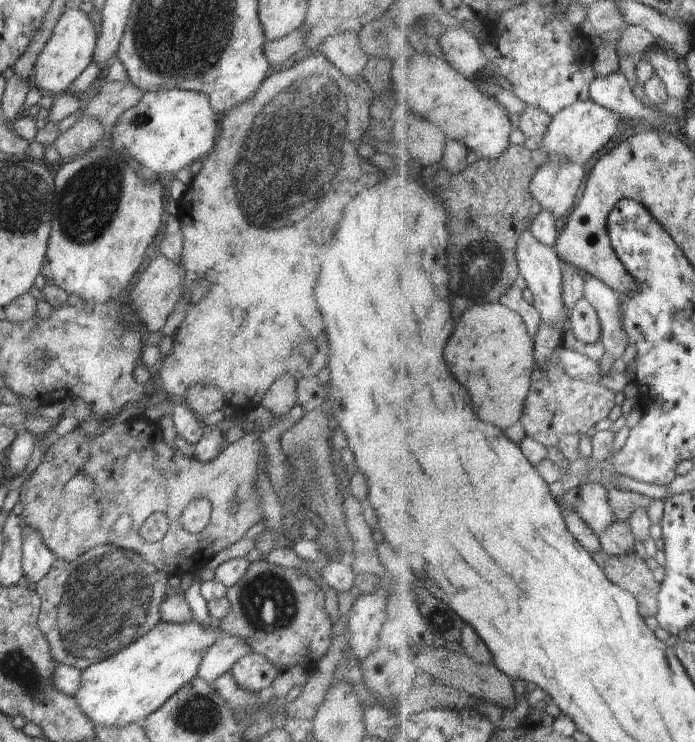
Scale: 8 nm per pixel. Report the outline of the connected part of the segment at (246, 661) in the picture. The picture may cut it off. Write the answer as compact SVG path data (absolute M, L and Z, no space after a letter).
M254 652L240 657L230 670L239 687L256 696L269 688L278 673L277 668L265 656Z

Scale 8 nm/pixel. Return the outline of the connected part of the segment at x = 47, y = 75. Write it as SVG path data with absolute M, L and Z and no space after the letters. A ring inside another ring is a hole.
M80 5L66 8L53 28L50 39L37 57L32 70L32 86L39 88L44 95L55 96L66 91L93 60L98 20L100 19L91 10Z

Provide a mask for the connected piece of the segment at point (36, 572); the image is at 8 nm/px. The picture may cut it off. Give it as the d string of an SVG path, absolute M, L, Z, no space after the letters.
M24 526L23 553L21 565L26 580L32 585L37 583L50 570L56 560L55 554L48 550L39 533L32 527Z

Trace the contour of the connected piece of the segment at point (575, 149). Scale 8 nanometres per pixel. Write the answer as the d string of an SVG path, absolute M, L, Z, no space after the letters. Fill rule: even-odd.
M590 99L573 104L553 117L549 133L544 138L544 148L549 152L549 160L568 159L588 164L594 154L602 152L608 142L612 142L612 138L619 134L622 126L629 126L618 111Z

